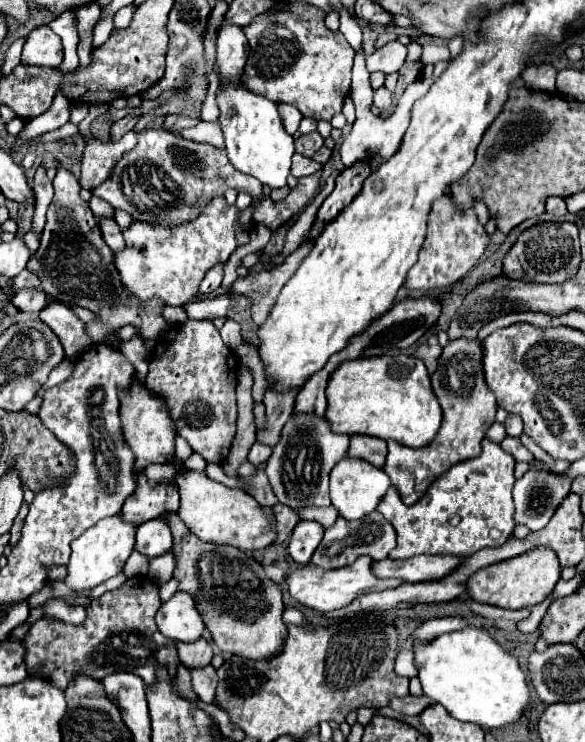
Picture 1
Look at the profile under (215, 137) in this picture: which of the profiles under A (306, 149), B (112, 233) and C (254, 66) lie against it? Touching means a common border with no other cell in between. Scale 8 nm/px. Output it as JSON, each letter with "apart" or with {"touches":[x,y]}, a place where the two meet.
{"A":"apart","B":"apart","C":"apart"}

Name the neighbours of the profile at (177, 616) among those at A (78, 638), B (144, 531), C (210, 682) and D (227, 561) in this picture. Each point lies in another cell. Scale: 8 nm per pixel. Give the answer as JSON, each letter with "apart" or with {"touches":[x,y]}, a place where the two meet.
{"A":{"touches":[159,628]},"B":"apart","C":"apart","D":{"touches":[194,604]}}

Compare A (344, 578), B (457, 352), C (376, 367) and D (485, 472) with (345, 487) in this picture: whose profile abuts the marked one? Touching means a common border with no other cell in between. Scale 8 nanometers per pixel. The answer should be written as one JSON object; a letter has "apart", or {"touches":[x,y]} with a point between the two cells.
{"A":"apart","B":{"touches":[388,476]},"C":"apart","D":{"touches":[383,496]}}

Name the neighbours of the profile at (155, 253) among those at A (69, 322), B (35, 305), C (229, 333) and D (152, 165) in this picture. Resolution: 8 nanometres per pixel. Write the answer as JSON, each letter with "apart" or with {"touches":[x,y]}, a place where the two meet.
{"A":"apart","B":"apart","C":"apart","D":{"touches":[178,223]}}

